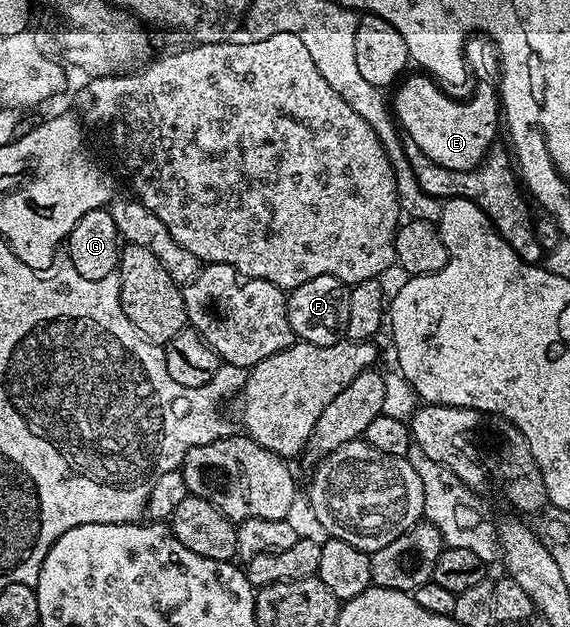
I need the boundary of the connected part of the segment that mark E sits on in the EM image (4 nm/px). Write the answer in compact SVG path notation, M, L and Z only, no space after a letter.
M416 72L413 78L407 78L395 87L396 99L393 97L390 102L399 129L407 138L414 140L414 144L434 160L434 164L442 164L442 168L473 170L479 166L497 141L496 122L498 126L502 118L497 87L491 81L481 81L476 95L469 102L460 103L443 94L439 90L441 87L423 73Z

